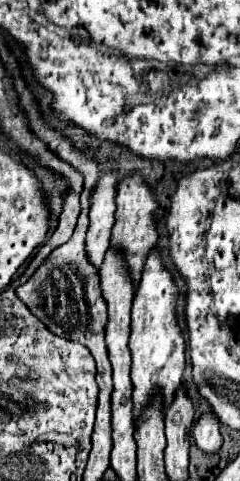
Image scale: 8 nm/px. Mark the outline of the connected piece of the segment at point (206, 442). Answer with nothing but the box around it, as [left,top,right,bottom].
[193,411,221,453]

